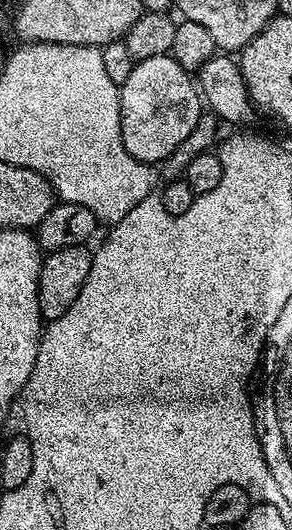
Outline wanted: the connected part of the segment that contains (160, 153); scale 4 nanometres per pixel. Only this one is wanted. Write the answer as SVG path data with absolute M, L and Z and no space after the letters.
M171 54L137 61L119 89L122 145L130 157L143 163L160 165L170 157L193 133L202 114L202 96L193 76Z

